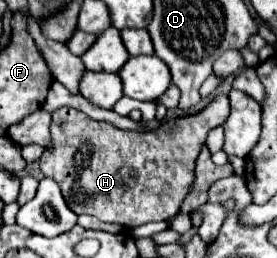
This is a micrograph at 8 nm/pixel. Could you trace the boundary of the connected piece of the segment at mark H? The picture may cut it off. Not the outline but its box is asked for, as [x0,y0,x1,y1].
[39,94,229,228]

